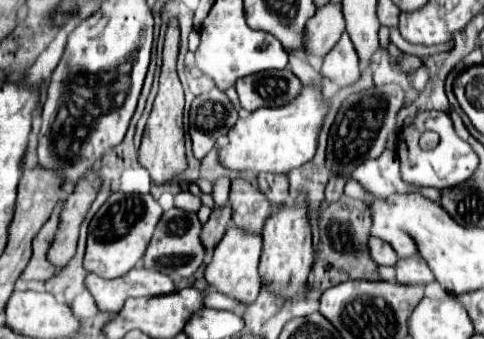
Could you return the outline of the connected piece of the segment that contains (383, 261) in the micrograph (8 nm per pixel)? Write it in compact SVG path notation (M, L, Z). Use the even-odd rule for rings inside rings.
M371 238L369 240L369 250L371 250L371 258L379 266L395 266L397 264L399 256L393 250L393 246L389 246L389 242L381 242L381 238Z

